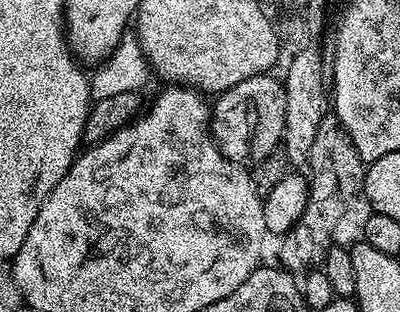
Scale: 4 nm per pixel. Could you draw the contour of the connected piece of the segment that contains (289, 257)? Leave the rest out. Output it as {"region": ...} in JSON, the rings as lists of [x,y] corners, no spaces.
{"region":[[[326,112],[318,124],[318,131],[311,151],[308,156],[308,196],[306,208],[299,220],[291,231],[281,237],[280,258],[279,260],[287,269],[300,272],[300,269],[321,265],[326,259],[326,252],[332,246],[332,236],[347,214],[354,201],[359,200],[363,195],[363,182],[366,178],[366,164],[356,150],[355,143],[349,138],[347,131],[344,130],[342,123],[333,112]]]}

